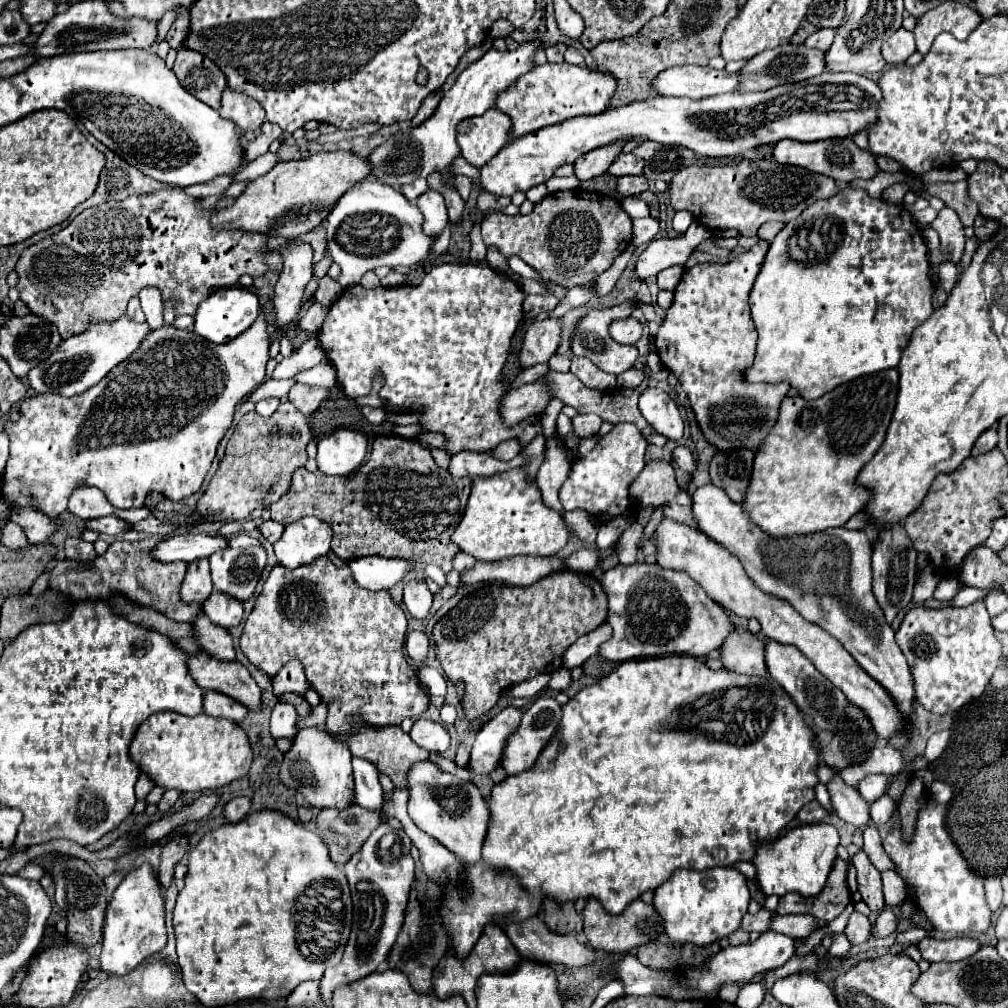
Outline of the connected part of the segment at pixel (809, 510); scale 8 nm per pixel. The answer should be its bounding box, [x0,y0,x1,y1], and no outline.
[744,369,898,537]

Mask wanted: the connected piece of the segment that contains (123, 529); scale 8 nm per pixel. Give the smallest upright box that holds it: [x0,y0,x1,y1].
[86,515,132,537]

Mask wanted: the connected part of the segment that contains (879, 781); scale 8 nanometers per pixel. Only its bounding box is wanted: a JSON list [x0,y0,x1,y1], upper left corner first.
[856,775,886,803]

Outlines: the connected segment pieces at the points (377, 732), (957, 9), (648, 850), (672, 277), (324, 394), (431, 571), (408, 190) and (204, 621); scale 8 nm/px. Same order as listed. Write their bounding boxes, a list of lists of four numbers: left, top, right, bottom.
[[348,717,428,789],[914,3,982,55],[438,655,818,959],[656,267,682,289],[288,383,330,417],[422,565,446,587],[402,179,428,201],[192,611,236,661]]

